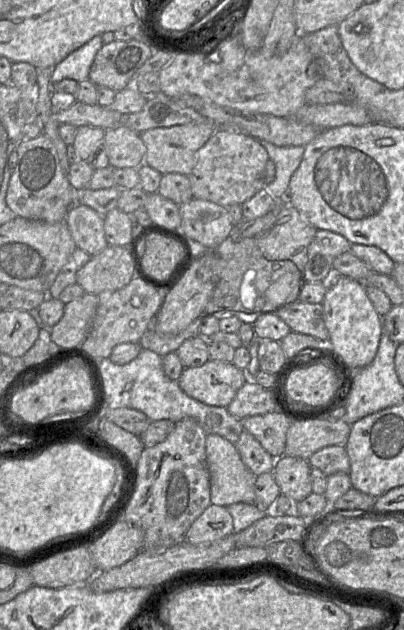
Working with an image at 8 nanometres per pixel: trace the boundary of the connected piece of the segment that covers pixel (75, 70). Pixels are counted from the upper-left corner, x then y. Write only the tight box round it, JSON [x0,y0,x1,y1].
[52,35,103,83]

